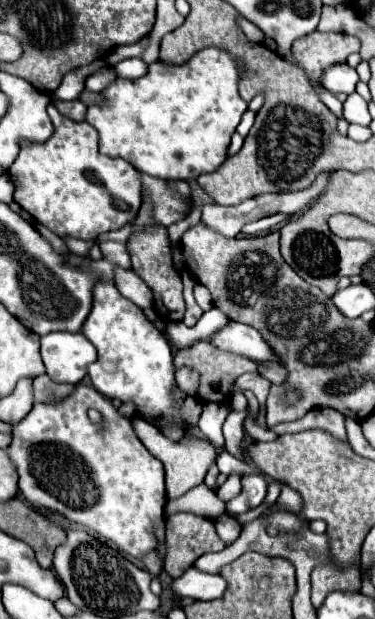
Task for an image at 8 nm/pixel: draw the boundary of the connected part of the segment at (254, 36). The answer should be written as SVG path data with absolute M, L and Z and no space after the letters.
M239 18L239 24L241 24L241 30L245 32L245 36L251 40L251 42L263 42L263 32L259 32L257 30L257 26L255 24L251 24L249 20L245 20L245 18Z

